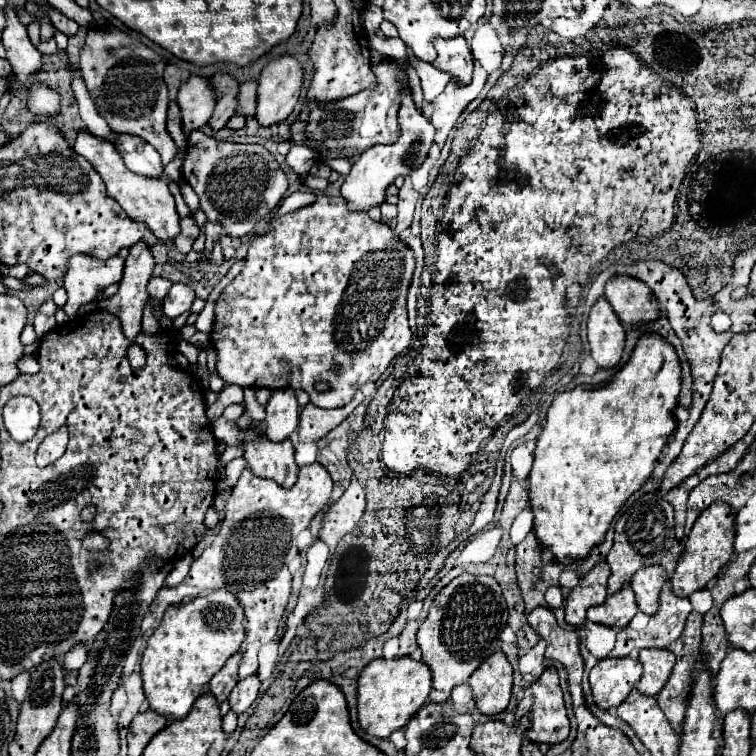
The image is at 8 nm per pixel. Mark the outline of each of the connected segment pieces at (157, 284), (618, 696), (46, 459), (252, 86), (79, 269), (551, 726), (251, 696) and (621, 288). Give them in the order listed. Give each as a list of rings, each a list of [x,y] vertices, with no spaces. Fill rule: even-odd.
[[[152,278],[148,282],[148,296],[154,300],[154,302],[162,302],[170,290],[172,282],[166,280],[166,278]]]
[[[604,658],[590,670],[590,686],[594,704],[600,710],[618,708],[630,690],[638,684],[642,676],[642,668],[638,660],[624,658]]]
[[[60,428],[58,432],[46,436],[42,440],[42,444],[38,446],[36,466],[44,468],[44,466],[52,464],[54,460],[58,460],[62,456],[62,452],[66,450],[66,444],[68,444],[68,430],[66,428]]]
[[[250,80],[250,82],[246,82],[246,84],[240,86],[238,106],[236,106],[238,114],[254,116],[254,112],[256,112],[256,88],[258,88],[256,80]]]
[[[76,254],[66,264],[64,288],[68,292],[66,314],[74,318],[82,304],[94,302],[98,292],[110,284],[120,282],[124,272],[124,260],[120,256],[112,256],[108,260],[96,260],[92,256]]]
[[[546,668],[546,672],[540,676],[540,680],[536,680],[536,684],[532,684],[532,688],[524,690],[524,698],[520,700],[518,710],[516,710],[516,722],[520,722],[522,718],[530,720],[530,728],[524,732],[524,736],[530,742],[552,746],[552,744],[564,742],[568,738],[570,722],[566,716],[566,706],[564,706],[560,684],[558,684],[556,668]]]
[[[248,676],[248,678],[240,680],[240,682],[234,686],[234,690],[232,690],[230,698],[228,698],[230,710],[232,710],[234,714],[246,712],[246,710],[250,708],[250,704],[252,704],[252,702],[256,700],[256,696],[258,696],[258,688],[260,688],[258,676]]]
[[[614,276],[606,284],[606,300],[626,328],[660,318],[658,300],[652,296],[652,290],[630,276]]]

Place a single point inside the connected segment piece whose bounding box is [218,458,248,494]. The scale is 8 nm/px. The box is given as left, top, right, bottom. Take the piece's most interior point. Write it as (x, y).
(233, 469)

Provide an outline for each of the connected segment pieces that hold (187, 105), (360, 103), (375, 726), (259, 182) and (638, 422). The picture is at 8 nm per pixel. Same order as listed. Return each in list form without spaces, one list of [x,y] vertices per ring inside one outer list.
[[[190,76],[184,84],[180,84],[176,100],[182,110],[182,130],[188,136],[190,132],[208,124],[216,94],[212,92],[212,86],[206,78]]]
[[[386,58],[384,62],[372,66],[372,71],[378,78],[378,86],[372,90],[364,90],[360,94],[354,94],[348,98],[348,102],[338,102],[334,106],[316,106],[310,112],[308,128],[306,128],[306,146],[310,148],[326,148],[330,152],[340,154],[354,154],[360,156],[360,152],[376,146],[376,144],[392,144],[400,136],[398,126],[398,110],[402,104],[402,88],[400,80],[402,70],[392,58]]]
[[[410,656],[394,658],[394,660],[384,660],[384,658],[374,660],[372,664],[368,664],[368,668],[364,668],[364,672],[360,674],[360,680],[358,680],[358,722],[360,722],[360,728],[376,738],[388,738],[394,730],[404,728],[410,722],[410,718],[428,700],[430,684],[432,684],[432,672],[428,670],[428,666],[424,662],[416,662]]]
[[[208,144],[208,162],[186,162],[184,178],[196,190],[200,208],[206,212],[208,220],[220,222],[226,234],[236,238],[250,234],[260,218],[278,208],[288,188],[288,180],[276,158],[260,144]]]
[[[656,334],[642,336],[630,362],[614,374],[612,382],[596,390],[574,388],[554,398],[546,424],[536,440],[534,464],[528,476],[528,498],[534,514],[534,534],[556,560],[570,564],[588,558],[602,544],[606,530],[620,506],[650,478],[658,456],[676,428],[676,400],[680,392],[680,364],[674,348]]]

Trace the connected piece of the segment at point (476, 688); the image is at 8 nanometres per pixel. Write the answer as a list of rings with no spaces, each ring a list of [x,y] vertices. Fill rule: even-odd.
[[[502,650],[494,652],[470,676],[468,686],[474,692],[478,710],[484,716],[496,716],[506,710],[512,696],[512,666]]]

